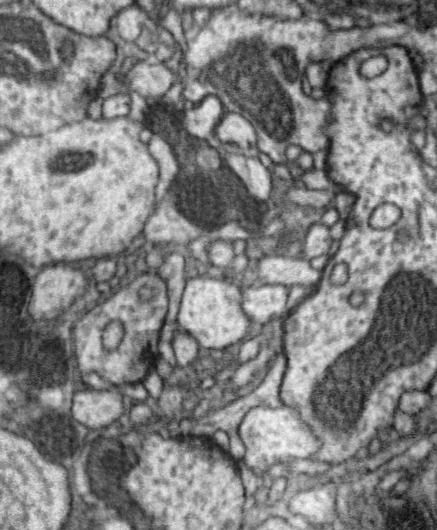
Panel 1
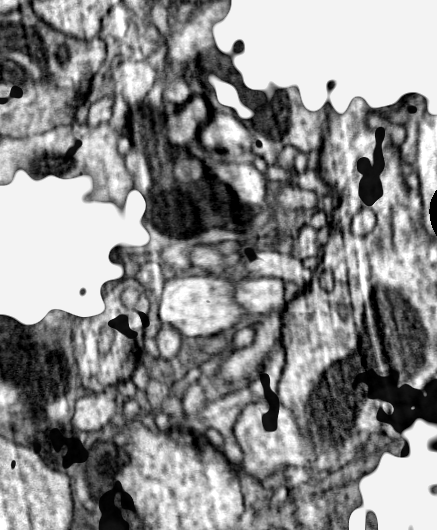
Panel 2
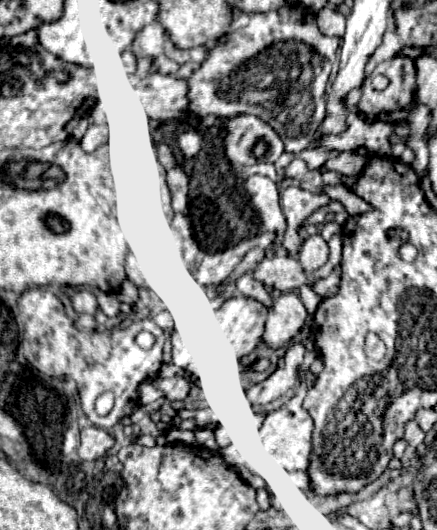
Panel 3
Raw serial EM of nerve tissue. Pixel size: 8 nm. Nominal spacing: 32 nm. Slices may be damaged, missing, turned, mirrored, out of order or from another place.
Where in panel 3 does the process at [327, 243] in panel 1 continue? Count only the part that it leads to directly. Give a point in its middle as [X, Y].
[315, 253]

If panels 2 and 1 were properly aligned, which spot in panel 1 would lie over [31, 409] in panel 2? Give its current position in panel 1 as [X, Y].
[24, 398]

